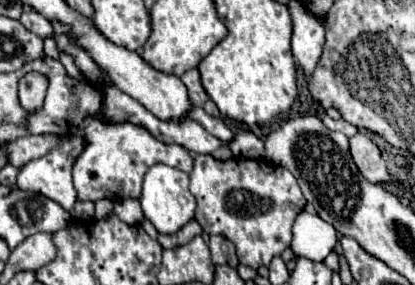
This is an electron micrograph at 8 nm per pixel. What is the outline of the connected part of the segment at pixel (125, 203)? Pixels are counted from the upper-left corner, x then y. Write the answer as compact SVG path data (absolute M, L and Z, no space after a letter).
M118 200L114 204L114 214L126 224L140 224L144 220L138 200Z

